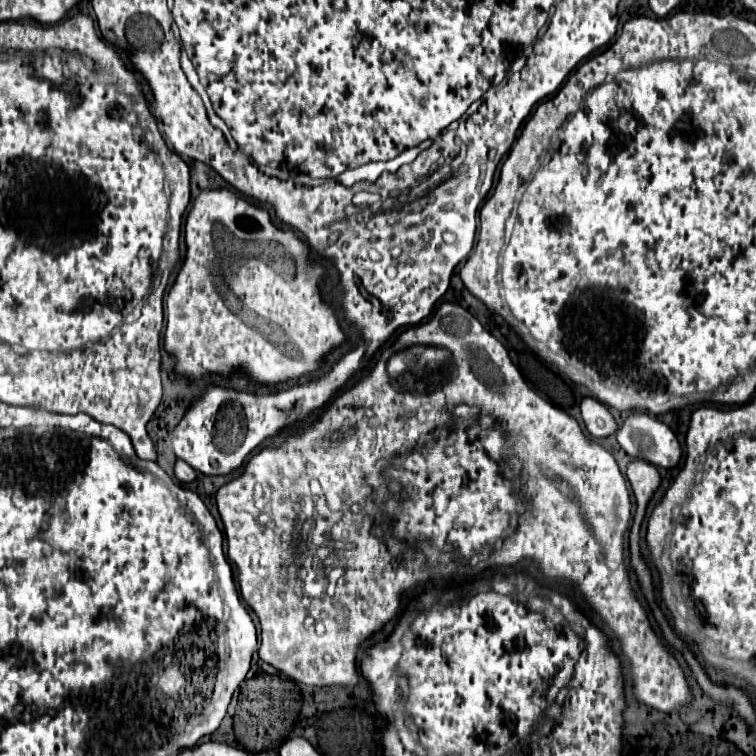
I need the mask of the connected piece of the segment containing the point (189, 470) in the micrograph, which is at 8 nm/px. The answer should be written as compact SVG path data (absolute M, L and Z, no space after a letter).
M176 460L174 464L174 474L180 482L192 482L196 478L196 472L192 466L188 466L184 460Z

